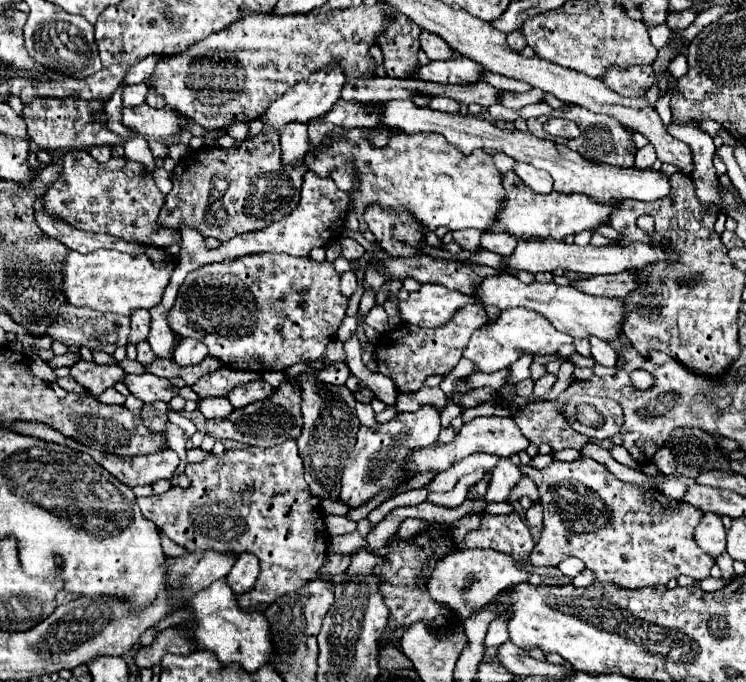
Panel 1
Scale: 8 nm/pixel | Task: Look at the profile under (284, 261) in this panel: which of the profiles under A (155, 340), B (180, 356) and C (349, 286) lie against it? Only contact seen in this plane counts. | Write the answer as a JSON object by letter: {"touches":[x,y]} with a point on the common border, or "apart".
{"A":{"touches":[169,312]},"B":{"touches":[199,341]},"C":{"touches":[339,289]}}

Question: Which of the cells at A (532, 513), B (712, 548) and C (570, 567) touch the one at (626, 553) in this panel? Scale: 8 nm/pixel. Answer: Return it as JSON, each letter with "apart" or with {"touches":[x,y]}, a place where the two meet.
{"A":{"touches":[543,513]},"B":{"touches":[697,542]},"C":{"touches":[575,557]}}

